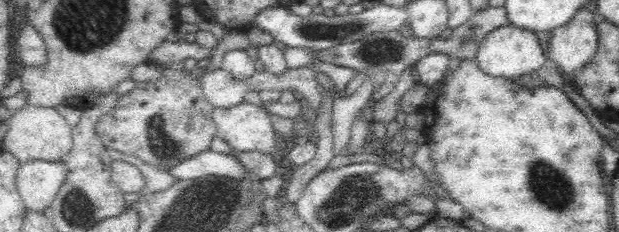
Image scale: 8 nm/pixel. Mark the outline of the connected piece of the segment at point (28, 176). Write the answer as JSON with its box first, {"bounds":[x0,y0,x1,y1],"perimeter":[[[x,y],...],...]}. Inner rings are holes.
{"bounds":[17,160,67,214],"perimeter":[[[31,160],[19,166],[17,172],[17,190],[27,206],[27,212],[45,214],[45,208],[57,198],[61,184],[67,178],[67,164],[63,162],[45,162],[45,160]]]}

